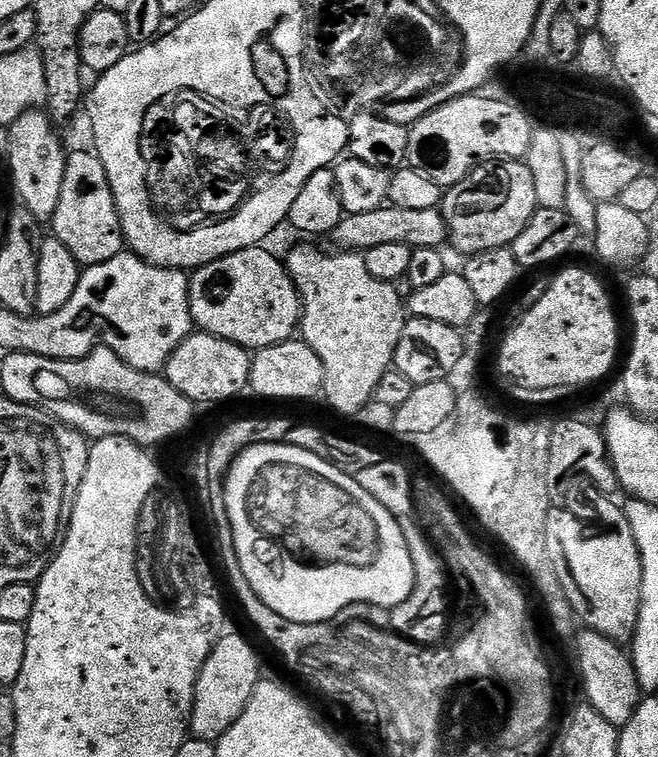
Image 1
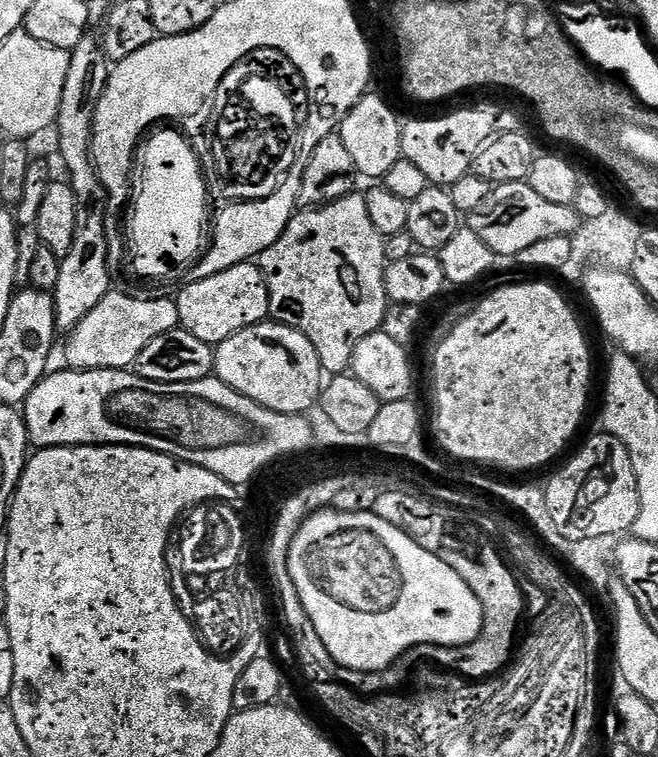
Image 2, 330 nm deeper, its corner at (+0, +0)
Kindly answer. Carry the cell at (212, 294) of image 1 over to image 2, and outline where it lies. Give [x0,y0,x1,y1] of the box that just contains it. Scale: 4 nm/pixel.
[174,262,269,346]

